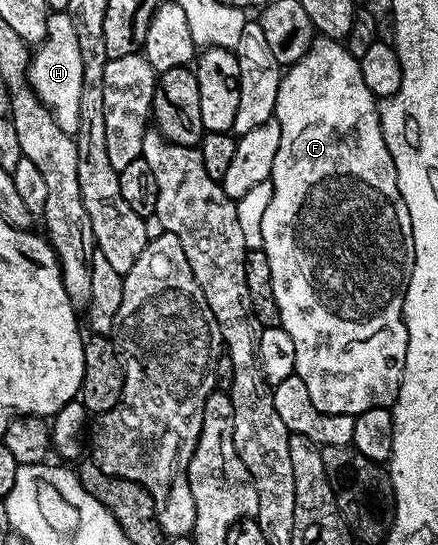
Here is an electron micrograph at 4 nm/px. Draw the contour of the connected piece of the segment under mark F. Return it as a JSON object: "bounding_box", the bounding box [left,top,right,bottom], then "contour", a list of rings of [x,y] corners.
{"bounding_box":[261,36,415,415],"contour":[[[318,36],[307,55],[303,55],[303,59],[299,59],[282,72],[273,116],[279,123],[279,151],[275,151],[275,163],[269,172],[273,190],[271,203],[267,203],[267,211],[263,211],[261,248],[265,250],[267,263],[271,263],[275,303],[281,312],[280,328],[285,329],[287,335],[291,335],[291,343],[295,343],[295,375],[303,379],[307,395],[311,395],[311,403],[315,403],[315,407],[324,413],[356,415],[368,409],[392,406],[399,395],[407,359],[409,336],[405,326],[405,288],[415,263],[415,243],[411,231],[411,215],[399,191],[393,156],[391,151],[387,151],[383,139],[378,98],[374,97],[371,91],[367,91],[367,83],[363,83],[360,60],[352,57],[342,42]]]}

